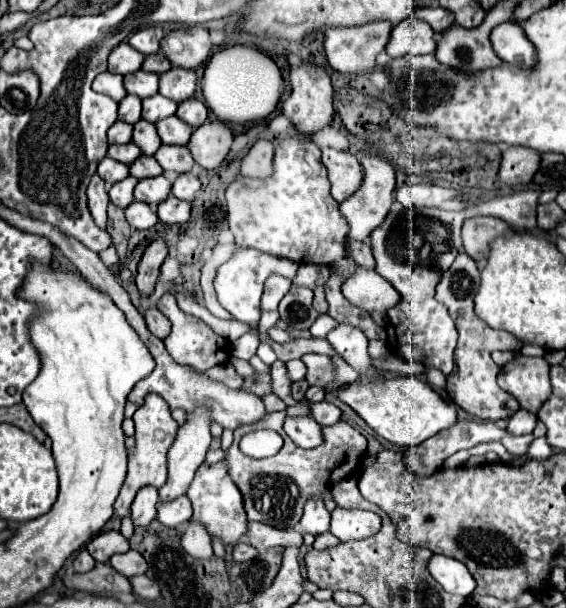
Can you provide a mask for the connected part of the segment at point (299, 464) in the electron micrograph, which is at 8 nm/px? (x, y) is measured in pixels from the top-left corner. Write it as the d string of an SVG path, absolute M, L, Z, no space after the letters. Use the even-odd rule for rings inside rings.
M274 412L274 414L268 414L268 418L264 418L264 420L236 428L234 442L224 452L224 462L228 466L230 478L242 492L244 510L246 510L248 520L256 520L256 522L284 530L284 528L294 528L298 524L298 520L302 516L302 508L310 498L316 498L316 496L322 498L330 512L336 508L336 502L332 500L330 490L334 484L348 478L358 468L358 464L362 462L362 458L366 454L368 442L348 422L338 420L332 426L322 426L324 442L320 446L304 450L288 438L282 424L284 424L284 414ZM258 428L272 428L284 438L284 446L280 448L280 452L276 456L256 460L256 458L250 458L240 452L240 448L238 448L240 438L252 430L258 430Z

